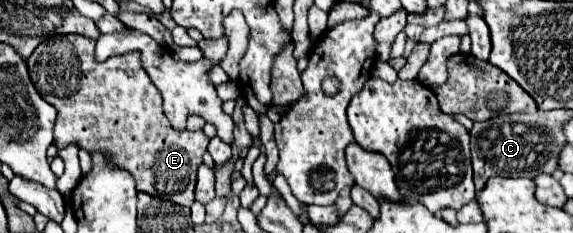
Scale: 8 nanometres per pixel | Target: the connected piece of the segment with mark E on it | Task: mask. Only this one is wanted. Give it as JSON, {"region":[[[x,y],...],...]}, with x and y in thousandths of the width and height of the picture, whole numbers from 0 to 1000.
{"region":[[[138,146],[89,155],[86,172],[75,172],[72,197],[61,206],[61,223],[47,249],[54,352],[61,361],[72,421],[89,455],[96,455],[99,472],[99,524],[96,524],[99,635],[110,644],[120,618],[134,618],[155,661],[180,652],[190,687],[197,687],[204,721],[222,730],[236,764],[239,824],[298,858],[312,884],[333,884],[340,858],[337,824],[340,824],[344,721],[354,695],[354,652],[361,644],[365,592],[354,575],[354,558],[309,567],[291,524],[291,498],[284,489],[281,455],[281,403],[274,403],[267,352],[260,352],[260,335],[253,326],[243,223],[199,240],[173,275],[162,258],[162,206],[166,172]]]}

